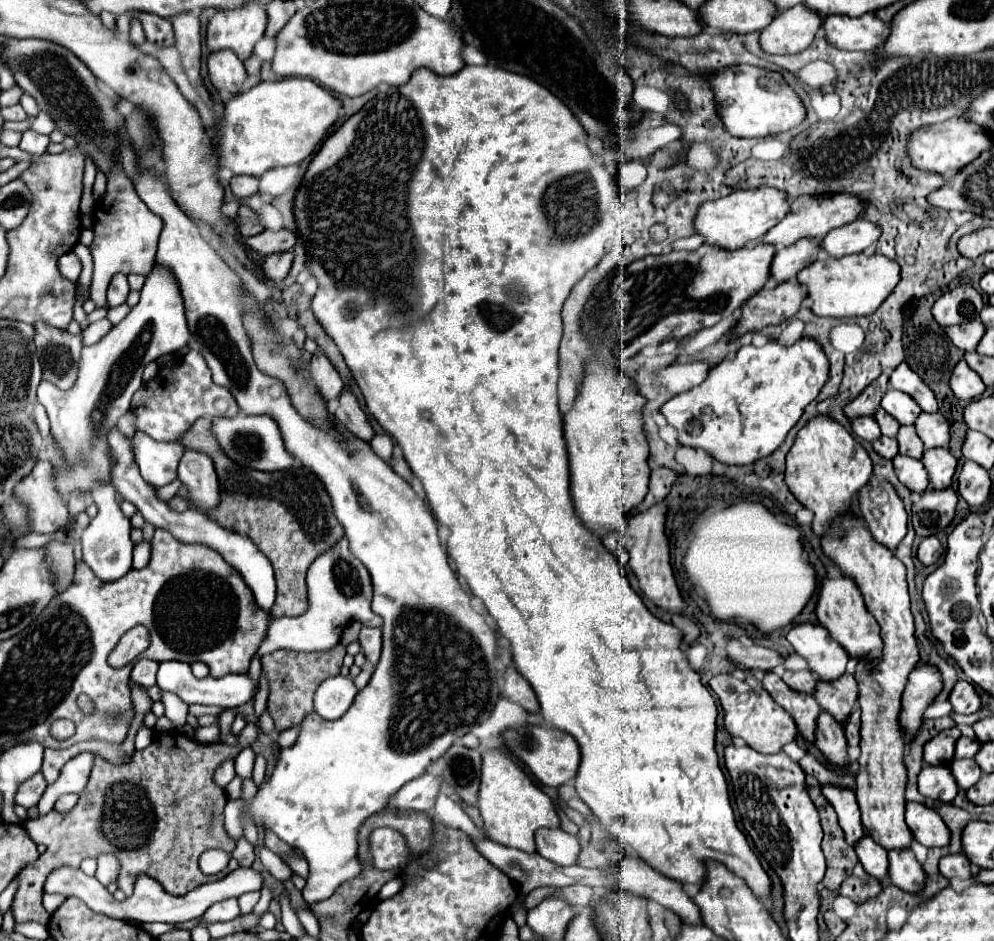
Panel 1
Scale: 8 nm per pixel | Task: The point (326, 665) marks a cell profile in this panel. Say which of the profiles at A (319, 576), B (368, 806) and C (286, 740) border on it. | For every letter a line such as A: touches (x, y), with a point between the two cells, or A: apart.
A: touches (300, 652)
B: touches (305, 716)
C: touches (286, 728)

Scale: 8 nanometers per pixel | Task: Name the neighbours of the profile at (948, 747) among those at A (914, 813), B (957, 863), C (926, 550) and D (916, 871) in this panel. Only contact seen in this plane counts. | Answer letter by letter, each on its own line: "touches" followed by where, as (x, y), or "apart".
A: apart
B: apart
C: apart
D: apart

